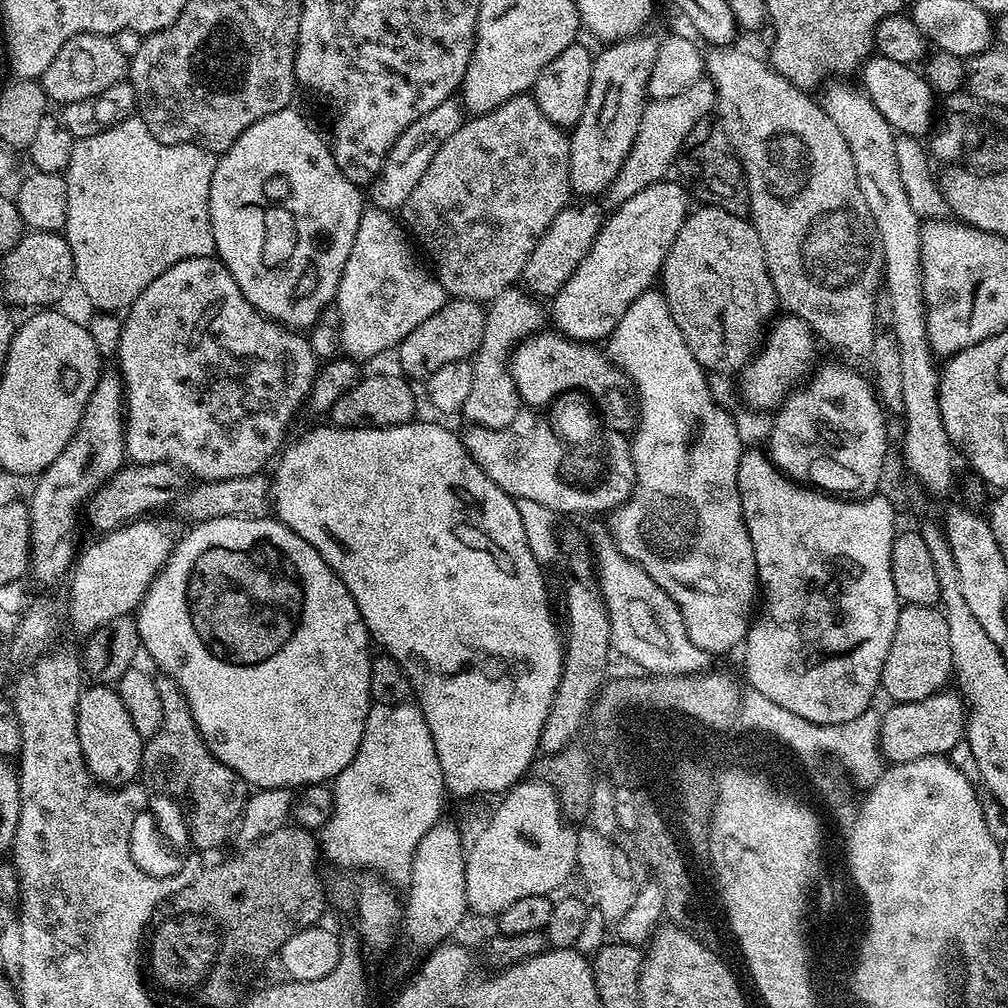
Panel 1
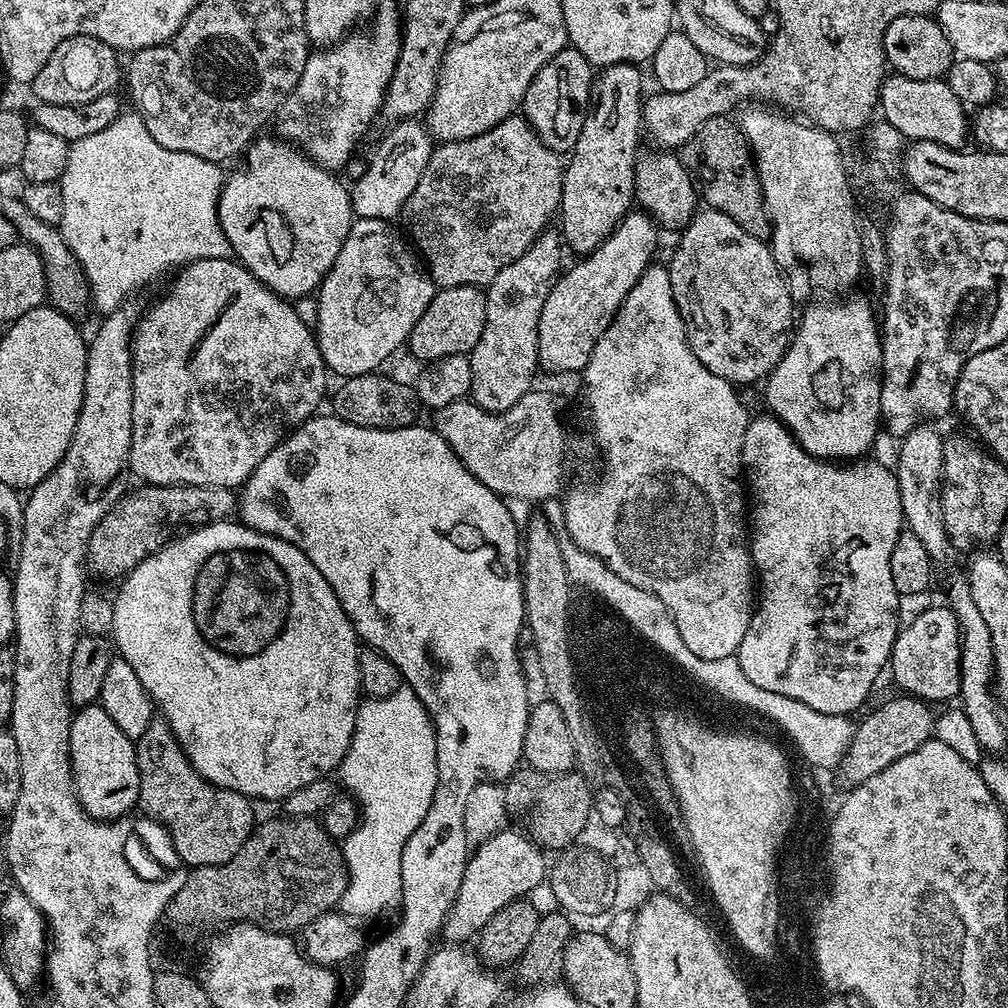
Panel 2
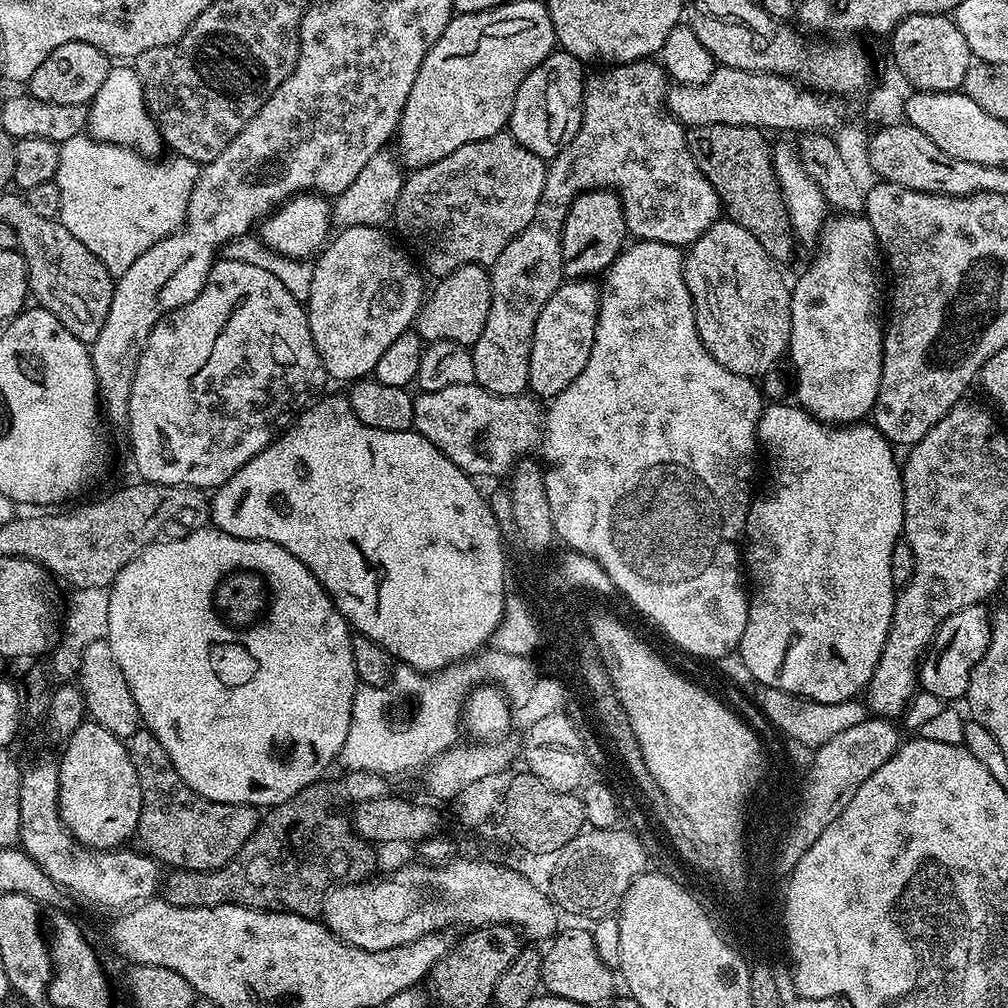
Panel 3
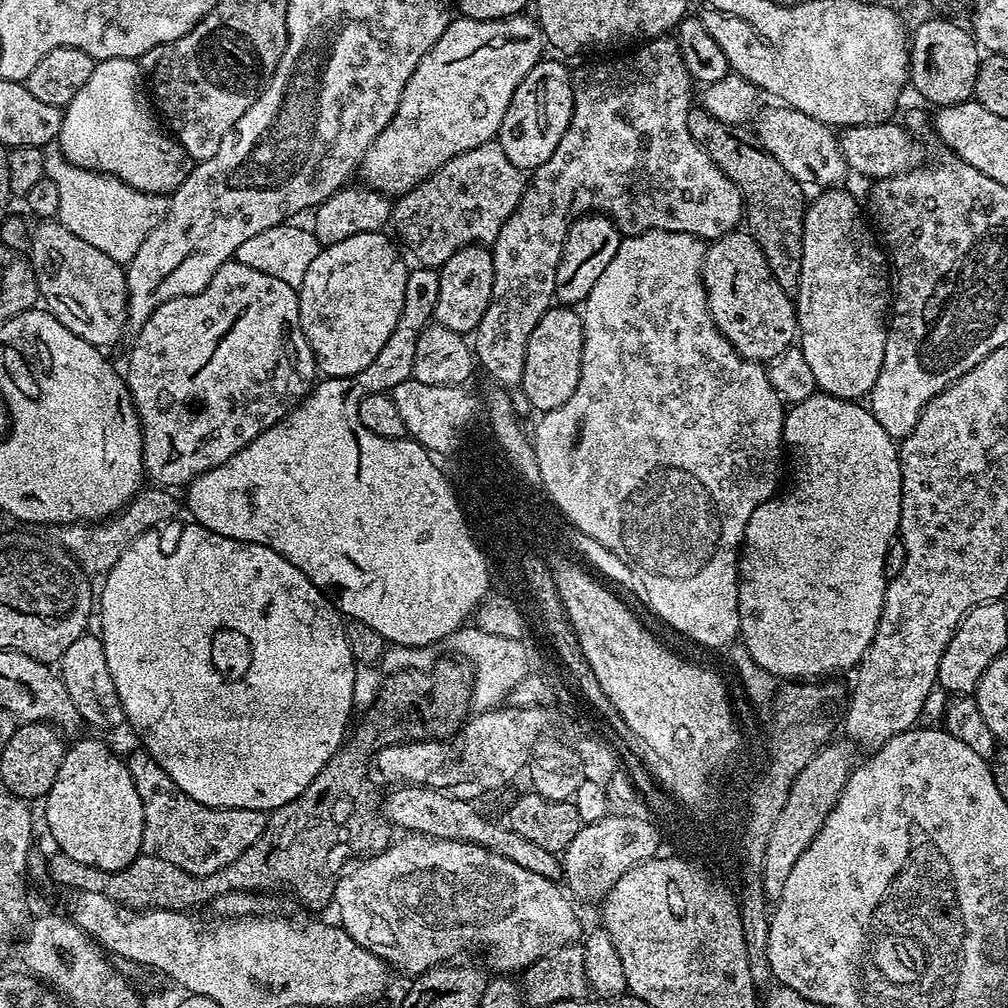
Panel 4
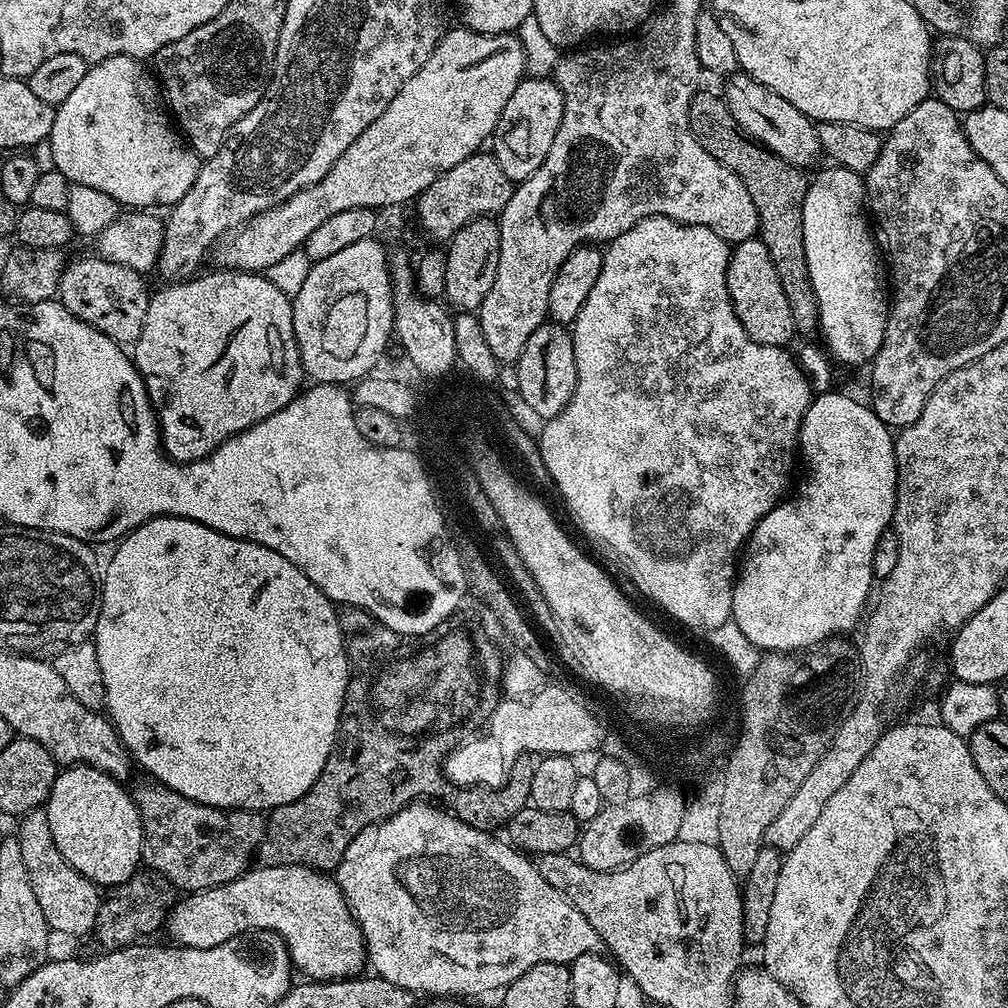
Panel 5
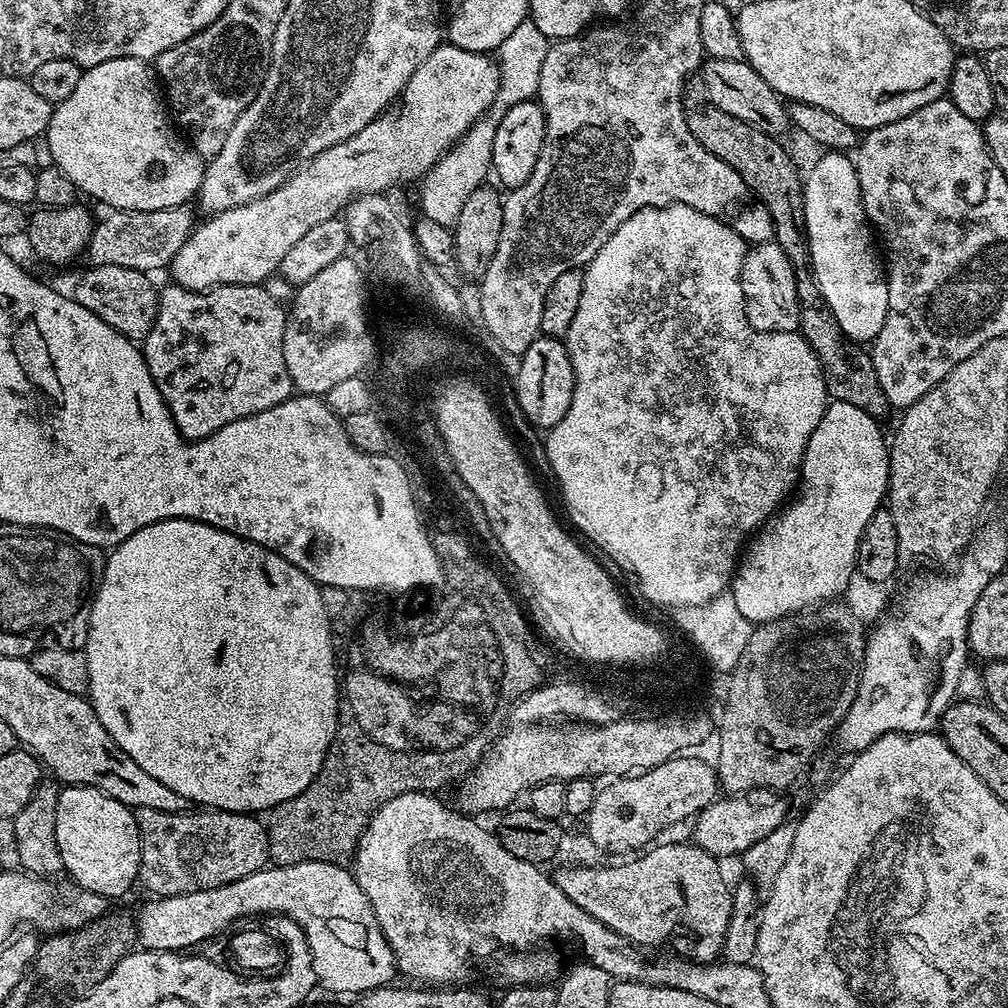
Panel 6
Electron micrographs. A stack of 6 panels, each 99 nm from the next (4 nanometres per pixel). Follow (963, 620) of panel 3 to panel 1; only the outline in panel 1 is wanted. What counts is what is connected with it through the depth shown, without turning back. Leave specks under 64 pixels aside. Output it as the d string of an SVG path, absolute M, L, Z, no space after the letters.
M904 604L894 626L894 642L882 666L880 688L897 704L913 704L932 696L953 679L950 630L946 630L943 611L917 604Z

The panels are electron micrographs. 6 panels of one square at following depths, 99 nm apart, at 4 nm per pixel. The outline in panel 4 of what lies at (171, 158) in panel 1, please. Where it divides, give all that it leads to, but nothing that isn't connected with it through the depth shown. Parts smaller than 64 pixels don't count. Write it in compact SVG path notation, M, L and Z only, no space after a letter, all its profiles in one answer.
M59 143L45 144L44 150L44 174L51 178L54 186L58 186L59 205L58 222L70 230L70 234L78 234L82 242L90 242L102 254L110 254L118 263L127 265L128 261L138 254L138 246L146 242L146 234L154 230L166 218L169 197L159 192L143 192L126 182L122 182L117 176L108 176L104 172L95 172L89 168L78 166L64 157L64 151Z

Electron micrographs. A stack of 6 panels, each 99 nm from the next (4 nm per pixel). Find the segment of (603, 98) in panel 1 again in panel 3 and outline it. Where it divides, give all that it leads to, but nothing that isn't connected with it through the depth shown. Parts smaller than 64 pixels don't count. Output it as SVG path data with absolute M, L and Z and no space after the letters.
M611 190L583 192L570 206L562 230L562 262L568 278L592 278L607 270L624 251L630 233L620 197Z

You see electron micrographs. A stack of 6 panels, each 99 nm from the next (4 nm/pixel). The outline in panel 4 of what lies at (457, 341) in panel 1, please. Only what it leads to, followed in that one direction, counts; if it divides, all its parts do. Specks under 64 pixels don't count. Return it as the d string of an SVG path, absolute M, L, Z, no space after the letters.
M471 244L460 248L458 254L450 257L438 271L440 281L435 323L461 334L475 333L482 322L482 314L486 314L486 306L490 306L490 294L494 290L494 258L491 247Z

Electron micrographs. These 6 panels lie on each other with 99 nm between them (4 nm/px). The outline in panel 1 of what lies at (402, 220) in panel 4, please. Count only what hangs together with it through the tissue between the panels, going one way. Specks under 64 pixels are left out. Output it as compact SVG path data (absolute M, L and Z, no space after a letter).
M525 94L502 102L502 106L498 106L494 110L465 119L464 125L458 130L454 130L454 134L450 134L450 138L446 138L446 142L442 142L438 154L434 154L430 166L426 166L426 174L422 174L422 182L418 182L418 186L414 186L414 191L410 193L410 198L406 198L402 209L402 220L407 231L414 237L415 243L422 249L423 255L425 257L428 255L432 259L430 264L434 269L434 275L440 280L449 297L457 300L491 302L494 298L498 298L498 294L502 294L502 290L513 287L523 277L530 254L534 254L534 246L538 246L542 234L550 226L550 222L554 222L556 215L562 209L569 207L568 196L570 197L572 192L569 139L569 133L565 129L550 122L550 118L546 118L546 114L542 114L542 110L538 110L536 97Z

